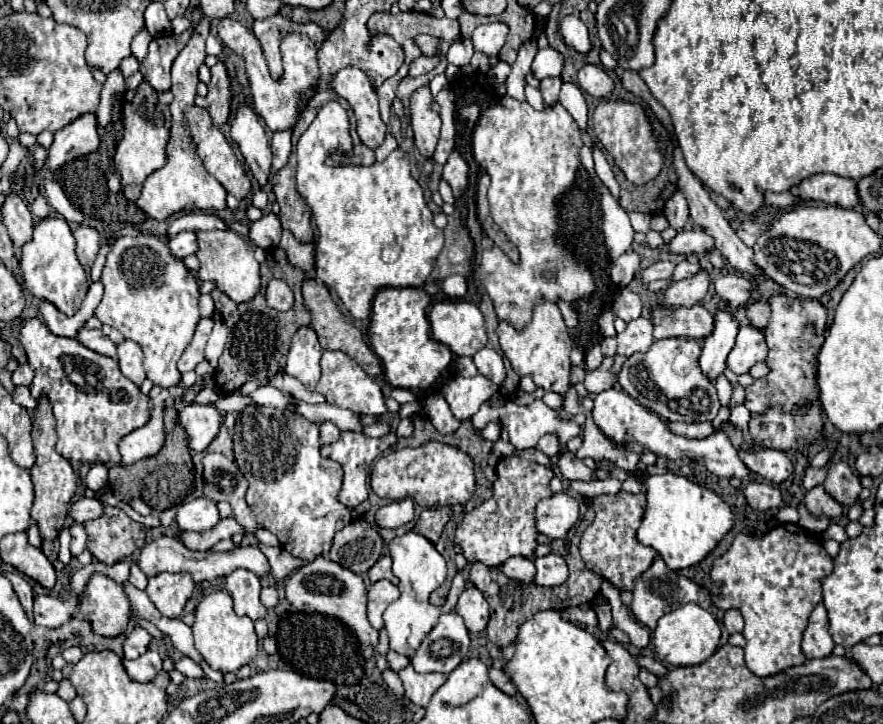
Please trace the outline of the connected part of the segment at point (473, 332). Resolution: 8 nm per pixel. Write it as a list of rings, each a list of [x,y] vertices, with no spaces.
[[[434,302],[428,320],[432,338],[446,344],[458,356],[474,356],[488,342],[482,312],[472,302]]]

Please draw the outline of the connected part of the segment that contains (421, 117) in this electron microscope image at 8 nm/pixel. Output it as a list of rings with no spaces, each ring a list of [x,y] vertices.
[[[428,86],[416,90],[410,98],[410,124],[414,130],[416,148],[426,158],[432,158],[436,144],[440,140],[440,126],[442,126],[440,114],[432,110],[432,102],[434,98]]]

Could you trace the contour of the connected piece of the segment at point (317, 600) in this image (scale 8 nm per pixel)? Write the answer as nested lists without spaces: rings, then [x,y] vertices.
[[[318,556],[312,564],[294,570],[288,576],[286,582],[286,590],[288,590],[288,602],[300,610],[300,612],[320,612],[326,616],[334,616],[340,618],[344,624],[348,624],[360,644],[378,644],[378,630],[374,630],[366,618],[366,586],[364,580],[350,572],[348,568],[328,560],[326,556]]]

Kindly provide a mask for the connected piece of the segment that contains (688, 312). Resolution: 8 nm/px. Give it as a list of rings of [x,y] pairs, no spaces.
[[[694,304],[692,308],[678,308],[678,310],[658,308],[652,316],[652,322],[654,322],[656,340],[670,338],[670,336],[706,340],[706,336],[714,332],[714,318],[700,304]]]

